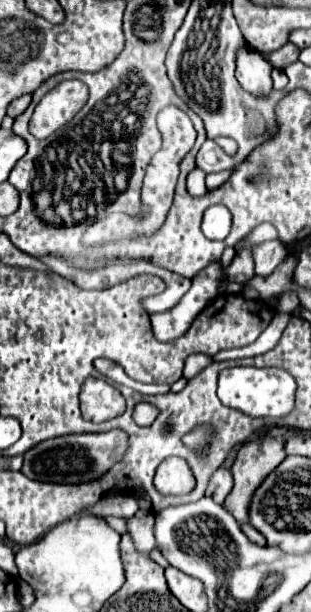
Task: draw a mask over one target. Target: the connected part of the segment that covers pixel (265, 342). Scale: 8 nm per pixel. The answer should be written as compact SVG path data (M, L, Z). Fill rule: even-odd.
M269 328L253 344L243 346L243 348L233 348L233 350L221 350L219 354L213 356L213 360L223 362L223 360L237 360L237 358L247 358L247 356L259 356L259 354L265 354L271 348L275 348L279 338L281 338L281 330Z

